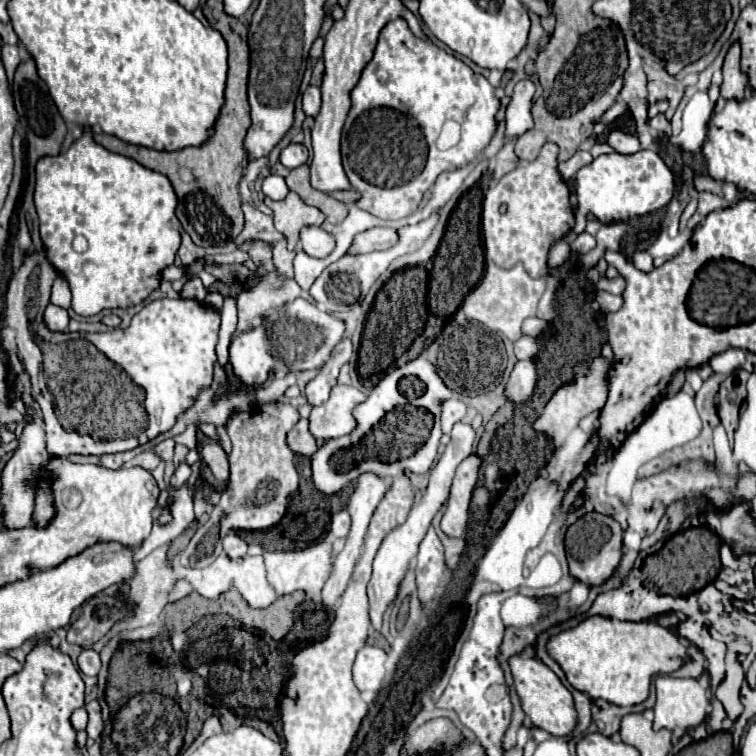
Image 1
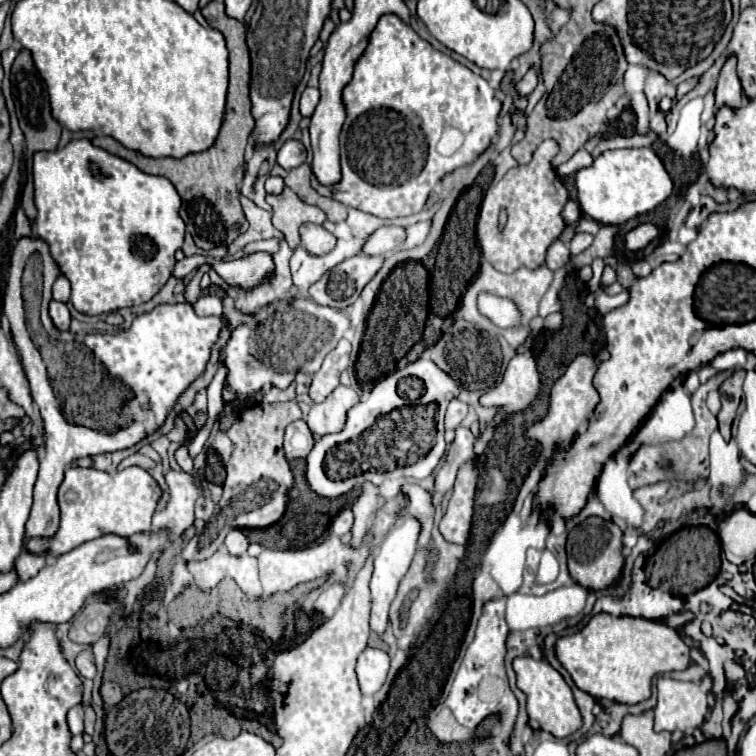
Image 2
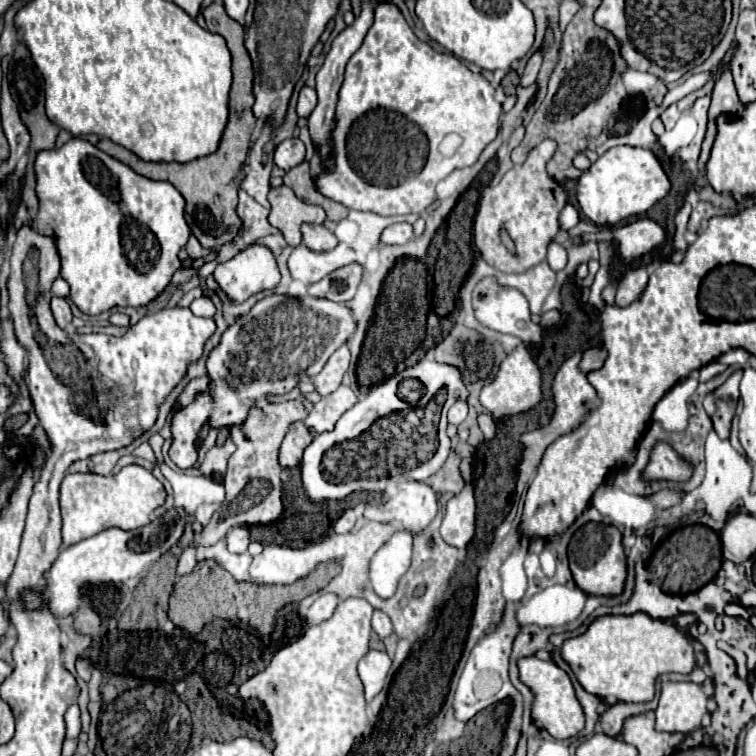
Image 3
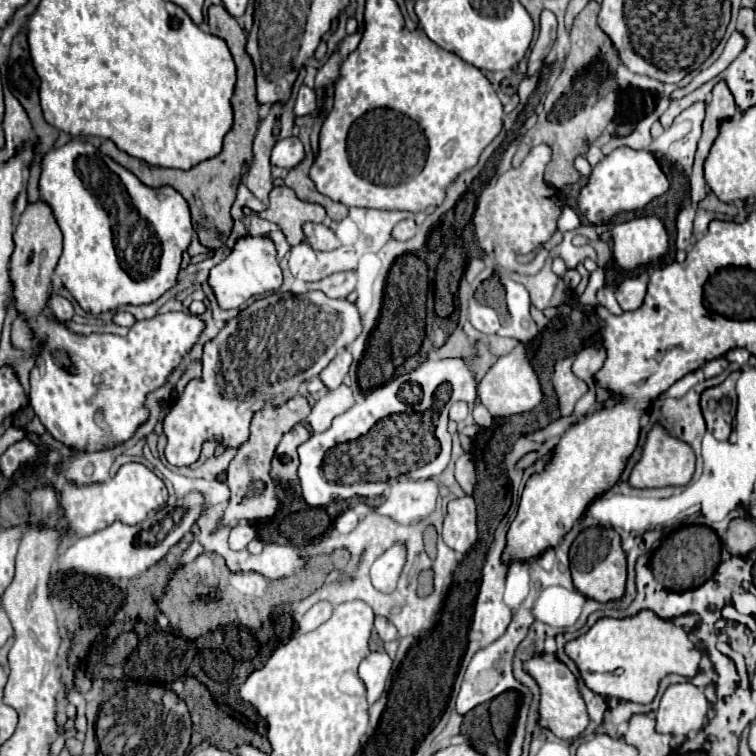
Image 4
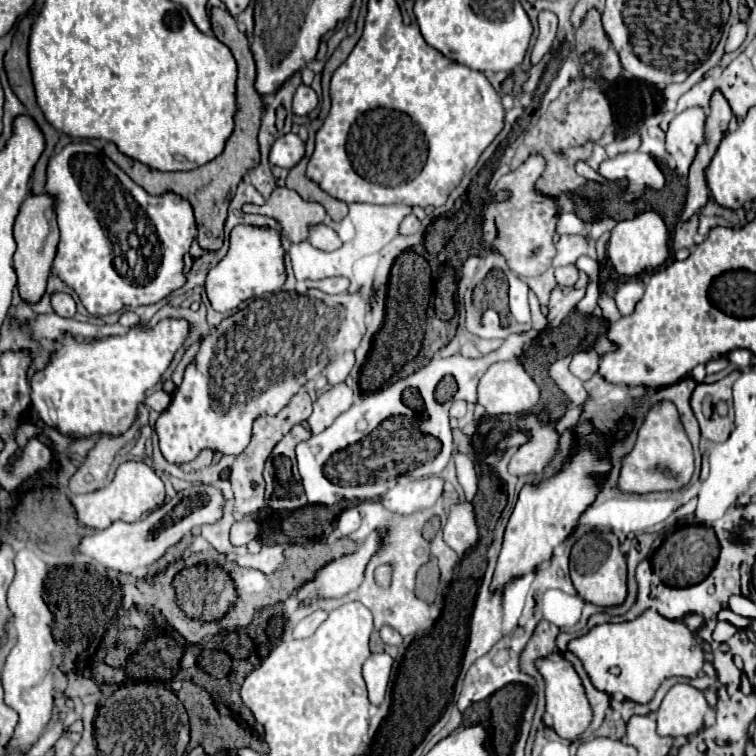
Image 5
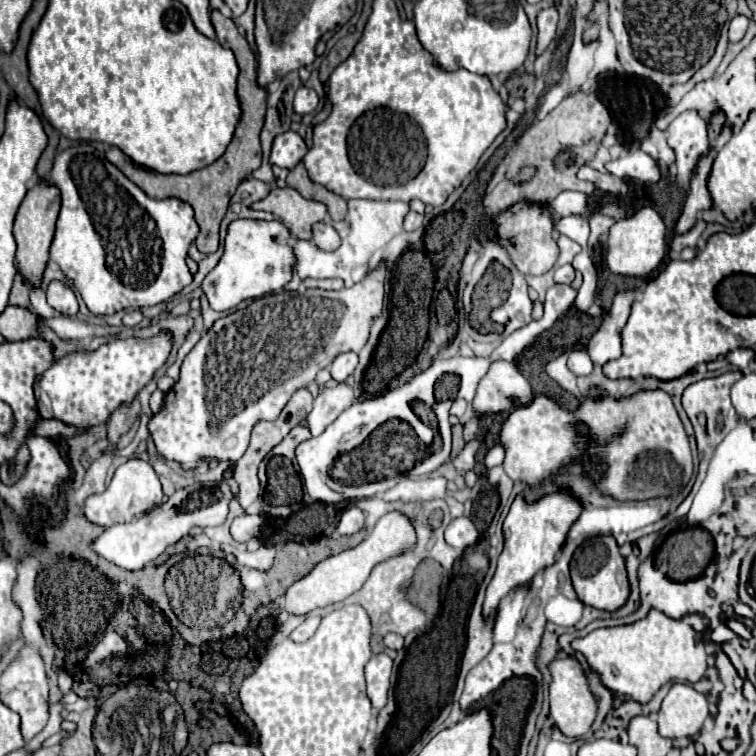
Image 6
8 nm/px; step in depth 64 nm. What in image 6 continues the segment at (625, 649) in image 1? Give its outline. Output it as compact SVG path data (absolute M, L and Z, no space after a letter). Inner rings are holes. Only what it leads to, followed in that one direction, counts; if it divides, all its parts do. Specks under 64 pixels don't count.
M650 610L646 618L626 624L626 626L614 626L614 628L598 628L586 634L584 638L576 638L572 642L572 648L582 652L588 660L588 666L592 672L600 676L600 682L614 694L628 694L632 700L646 704L650 698L658 692L658 688L668 682L668 680L678 680L678 682L698 682L708 668L708 654L704 650L704 644L696 640L696 632L692 626L684 624L682 620L668 618L666 614L658 610Z

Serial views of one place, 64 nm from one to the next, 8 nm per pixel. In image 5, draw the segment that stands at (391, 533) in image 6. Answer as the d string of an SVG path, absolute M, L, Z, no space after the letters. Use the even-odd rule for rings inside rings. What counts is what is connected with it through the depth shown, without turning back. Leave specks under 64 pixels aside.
M374 532L360 546L358 552L354 552L350 556L342 556L342 558L326 564L312 582L304 584L298 590L298 600L308 602L308 600L314 600L316 596L340 598L352 590L356 590L360 586L360 582L364 580L364 568L366 568L370 556L378 550L378 536L380 536L380 532Z

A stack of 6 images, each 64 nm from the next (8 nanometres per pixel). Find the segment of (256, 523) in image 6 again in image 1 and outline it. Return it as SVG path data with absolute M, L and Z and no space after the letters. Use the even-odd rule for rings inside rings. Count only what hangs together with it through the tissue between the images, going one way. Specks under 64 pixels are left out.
M230 532L222 542L224 542L224 552L226 552L230 558L242 558L242 556L246 554L248 544L246 544L240 536L236 536L234 532Z

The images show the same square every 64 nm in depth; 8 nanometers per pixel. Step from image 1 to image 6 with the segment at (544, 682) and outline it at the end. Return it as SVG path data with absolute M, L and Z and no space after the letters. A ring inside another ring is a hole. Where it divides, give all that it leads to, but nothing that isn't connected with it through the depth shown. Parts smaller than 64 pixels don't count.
M559 651L556 658L548 664L552 682L550 682L550 718L554 720L554 724L558 726L558 730L568 736L568 738L578 738L584 736L594 718L596 718L596 698L590 694L588 688L588 680L578 664L576 658L570 658L564 651Z

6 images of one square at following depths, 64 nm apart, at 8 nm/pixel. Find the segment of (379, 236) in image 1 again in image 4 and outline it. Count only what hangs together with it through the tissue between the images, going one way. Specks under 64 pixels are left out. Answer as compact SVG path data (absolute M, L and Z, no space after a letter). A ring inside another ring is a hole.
M402 220L400 224L396 224L396 228L392 228L392 240L398 240L398 242L410 240L414 234L416 234L414 220Z

